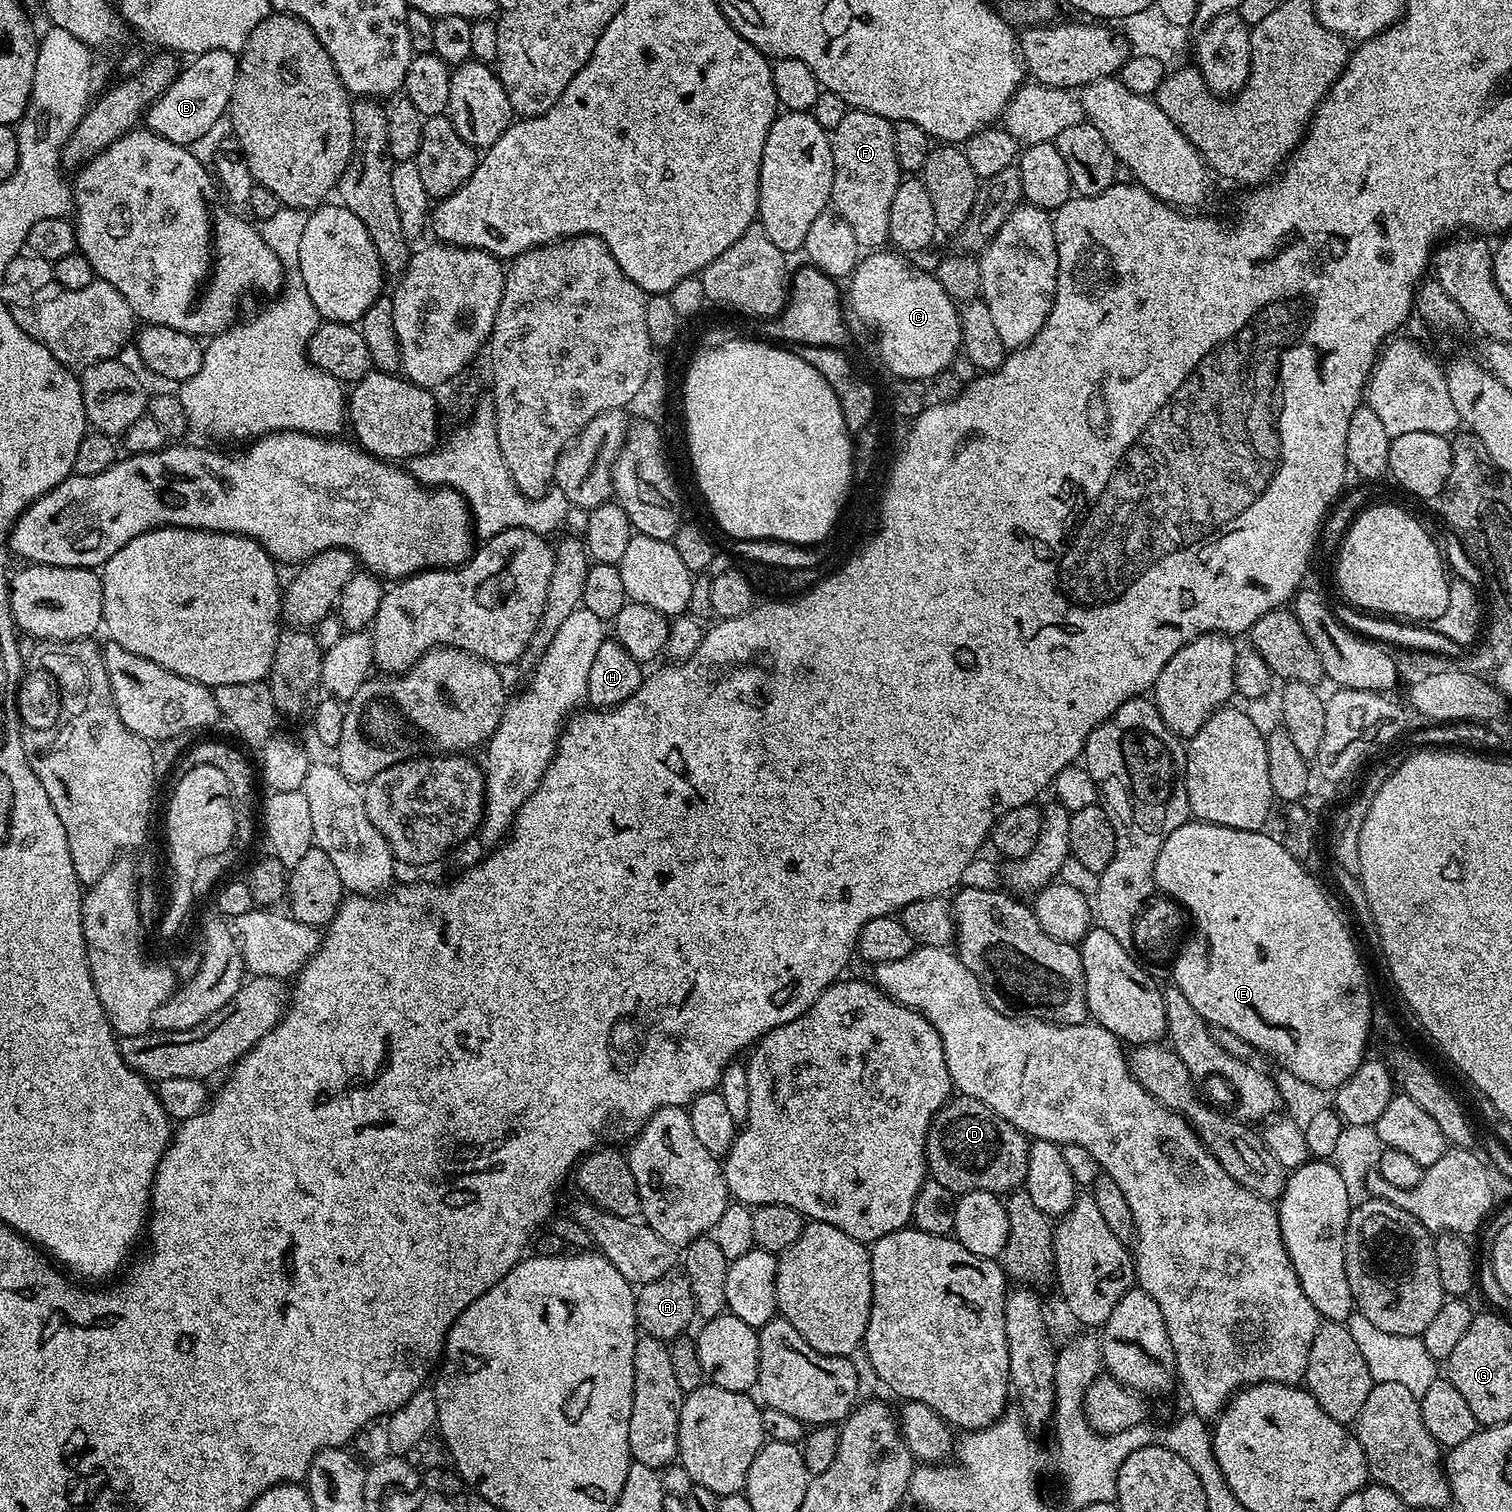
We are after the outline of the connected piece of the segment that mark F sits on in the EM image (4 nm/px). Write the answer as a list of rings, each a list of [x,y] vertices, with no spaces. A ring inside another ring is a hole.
[[[849,110],[830,134],[832,141],[831,207],[850,226],[862,250],[880,250],[889,243],[890,205],[902,173],[894,150],[893,121],[873,112]]]

